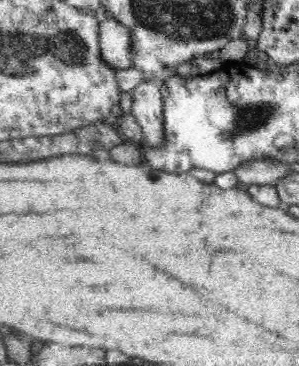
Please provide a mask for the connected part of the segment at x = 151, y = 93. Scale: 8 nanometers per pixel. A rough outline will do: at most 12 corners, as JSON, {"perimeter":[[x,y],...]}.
{"perimeter":[[158,83],[132,89],[130,114],[142,144],[162,147],[164,103]]}

